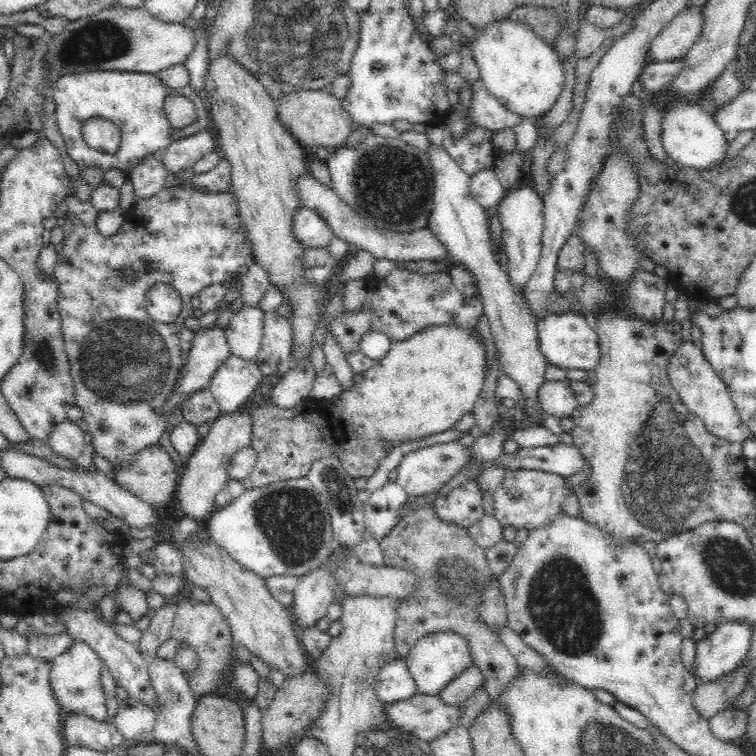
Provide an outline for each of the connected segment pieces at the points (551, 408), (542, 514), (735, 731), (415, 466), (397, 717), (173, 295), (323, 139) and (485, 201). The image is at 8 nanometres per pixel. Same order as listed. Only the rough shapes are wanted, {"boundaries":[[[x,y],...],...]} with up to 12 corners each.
{"boundaries":[[[567,379],[545,380],[538,390],[543,412],[559,419],[579,407]],[[506,469],[493,492],[502,528],[530,532],[563,511],[566,477]],[[747,709],[721,710],[709,718],[716,739],[734,741],[748,728]],[[472,447],[409,451],[397,483],[410,497],[436,492],[468,466]],[[416,693],[384,714],[429,743],[458,725],[460,705]],[[172,285],[148,289],[145,306],[155,322],[176,322],[181,296]],[[322,89],[284,94],[277,116],[310,151],[341,147],[353,120]],[[492,166],[471,176],[471,196],[484,209],[500,204],[508,191]]]}

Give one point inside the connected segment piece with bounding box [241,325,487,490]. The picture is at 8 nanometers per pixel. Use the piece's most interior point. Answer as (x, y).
(424, 384)

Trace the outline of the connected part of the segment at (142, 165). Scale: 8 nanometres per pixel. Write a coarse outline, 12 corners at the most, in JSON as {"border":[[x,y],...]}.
{"border":[[159,154],[128,173],[135,198],[152,198],[165,186]]}

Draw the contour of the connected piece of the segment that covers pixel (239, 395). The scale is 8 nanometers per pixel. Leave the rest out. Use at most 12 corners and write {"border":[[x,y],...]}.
{"border":[[231,355],[207,388],[222,414],[246,406],[263,381],[254,361]]}

